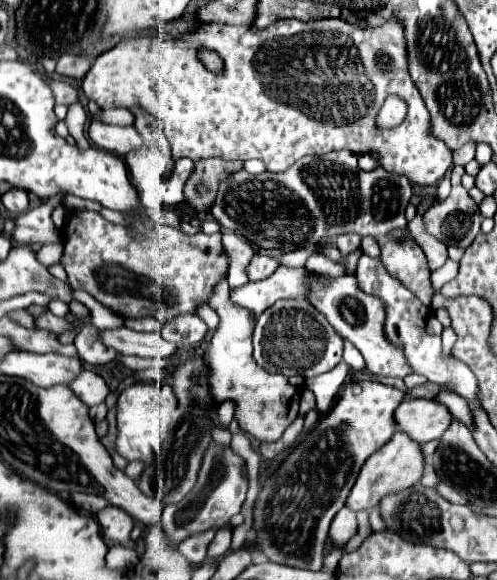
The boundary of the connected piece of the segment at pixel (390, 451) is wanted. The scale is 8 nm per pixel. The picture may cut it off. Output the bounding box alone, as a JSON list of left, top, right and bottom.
[347,431,425,511]

